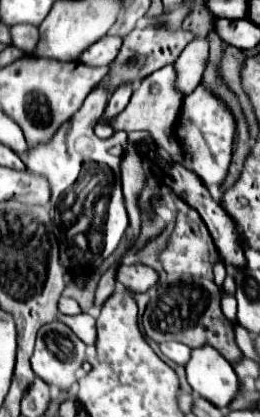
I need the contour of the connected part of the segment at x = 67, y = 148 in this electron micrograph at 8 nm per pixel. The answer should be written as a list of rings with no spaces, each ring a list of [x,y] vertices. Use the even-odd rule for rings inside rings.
[[[107,85],[93,89],[83,107],[65,125],[61,125],[55,137],[45,145],[31,147],[23,159],[27,169],[31,167],[33,175],[41,175],[49,181],[51,217],[55,223],[55,237],[59,241],[61,265],[79,287],[85,287],[91,273],[95,273],[117,249],[129,225],[119,181],[119,161],[127,146],[127,133],[115,131],[114,137],[108,139],[99,139],[93,133],[93,121],[103,115],[107,99]],[[49,173],[55,173],[55,177],[51,179]]]

